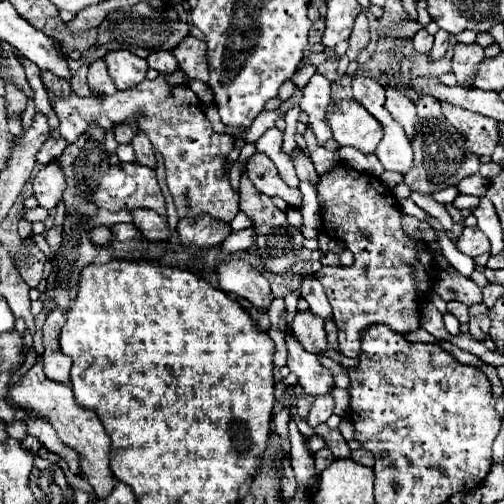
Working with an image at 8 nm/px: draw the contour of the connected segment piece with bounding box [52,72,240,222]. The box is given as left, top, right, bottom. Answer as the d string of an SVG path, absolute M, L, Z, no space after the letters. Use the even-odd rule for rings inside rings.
M160 72L158 78L154 80L142 80L136 88L130 88L128 92L118 92L114 96L88 96L88 98L80 98L76 94L72 94L70 98L56 98L54 96L54 112L60 118L60 128L58 132L62 134L62 138L72 144L76 142L78 136L86 134L90 130L90 126L100 126L104 132L112 132L116 126L120 124L136 124L136 130L146 134L150 138L150 142L154 144L154 148L162 154L164 158L164 168L166 168L166 184L168 190L174 198L176 210L180 218L196 218L202 214L208 214L214 220L220 222L230 222L236 214L238 214L238 198L240 194L230 186L230 170L226 168L226 160L230 150L234 148L234 138L230 134L218 134L212 130L210 120L204 114L204 106L200 102L200 98L186 86L186 84L168 84L168 74Z

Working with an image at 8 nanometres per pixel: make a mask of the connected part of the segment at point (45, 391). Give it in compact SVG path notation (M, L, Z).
M36 360L34 366L18 380L18 384L8 386L8 396L14 402L20 402L20 408L24 408L28 416L50 422L54 426L54 430L58 432L58 438L66 446L74 448L82 458L90 458L90 468L82 468L82 472L84 472L86 480L92 484L92 488L96 490L98 498L106 498L114 486L114 476L108 468L110 440L108 440L108 434L104 432L104 426L102 426L100 418L96 416L96 412L86 410L76 404L72 386L68 382L62 384L62 382L54 382L54 380L46 378L42 372L42 360Z

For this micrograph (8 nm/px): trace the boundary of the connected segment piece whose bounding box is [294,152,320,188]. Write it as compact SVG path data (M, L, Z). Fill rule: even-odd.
M300 152L300 154L294 156L294 168L296 168L296 174L298 174L300 180L310 182L310 184L314 184L314 186L318 188L320 176L318 176L318 172L314 170L312 160L310 160L310 156L308 156L306 152Z

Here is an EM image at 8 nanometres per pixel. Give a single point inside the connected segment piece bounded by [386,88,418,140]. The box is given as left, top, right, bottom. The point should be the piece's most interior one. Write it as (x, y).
(402, 110)

